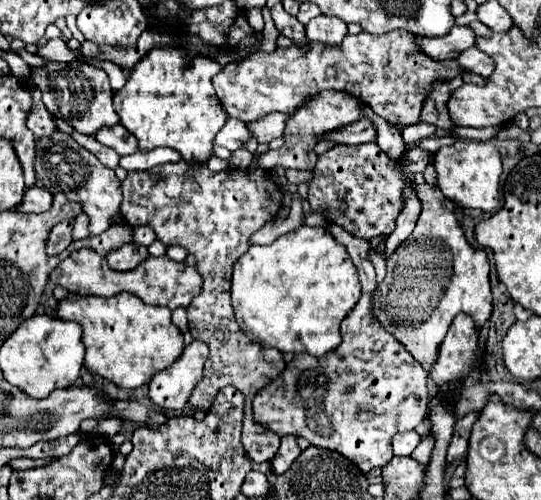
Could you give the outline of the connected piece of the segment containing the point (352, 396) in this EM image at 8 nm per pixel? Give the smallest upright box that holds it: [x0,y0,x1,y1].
[253,225,429,473]

